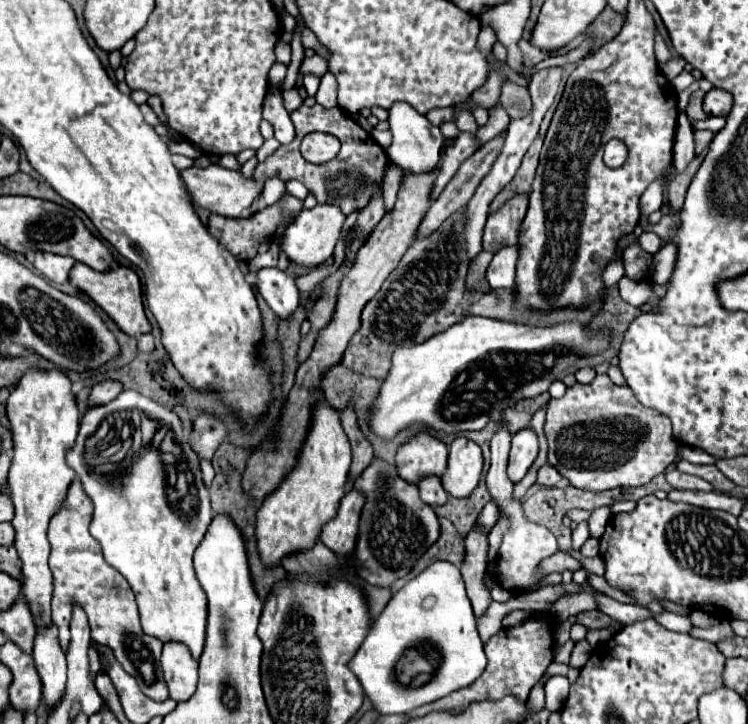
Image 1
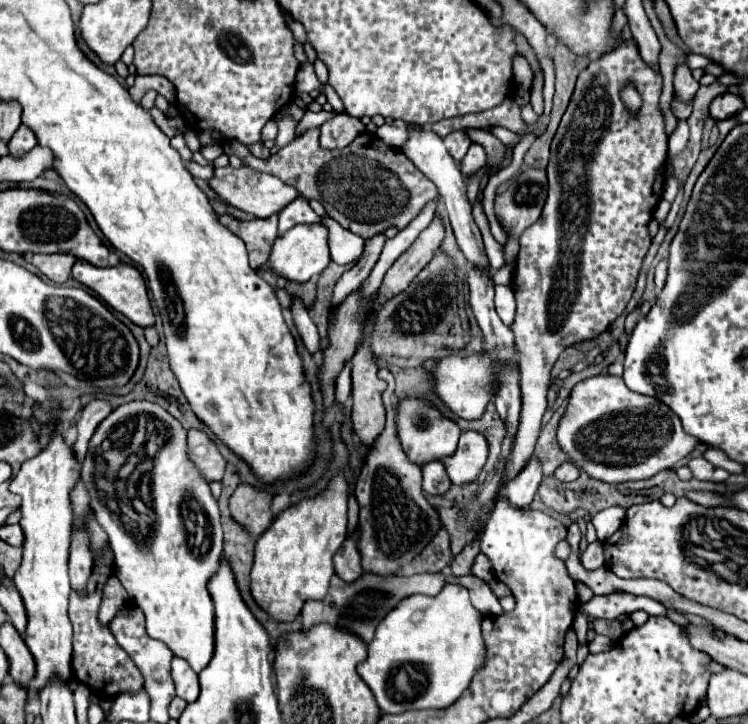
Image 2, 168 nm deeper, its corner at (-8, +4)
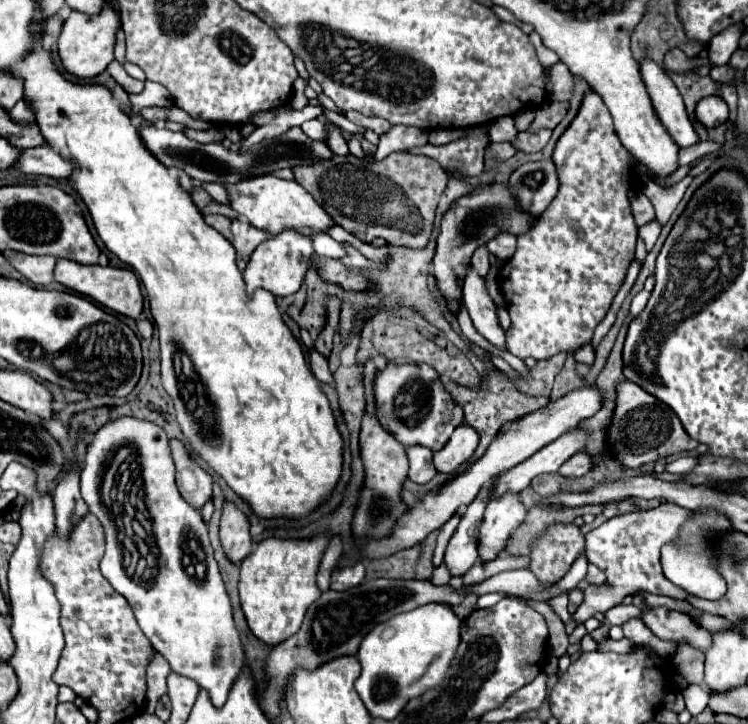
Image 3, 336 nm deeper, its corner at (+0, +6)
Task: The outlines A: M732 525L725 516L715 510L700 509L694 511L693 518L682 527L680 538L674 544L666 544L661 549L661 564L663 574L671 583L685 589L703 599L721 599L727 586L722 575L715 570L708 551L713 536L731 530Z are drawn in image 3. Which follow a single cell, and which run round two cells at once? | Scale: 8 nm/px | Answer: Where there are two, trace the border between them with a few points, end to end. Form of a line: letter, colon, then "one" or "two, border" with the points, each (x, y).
A: one

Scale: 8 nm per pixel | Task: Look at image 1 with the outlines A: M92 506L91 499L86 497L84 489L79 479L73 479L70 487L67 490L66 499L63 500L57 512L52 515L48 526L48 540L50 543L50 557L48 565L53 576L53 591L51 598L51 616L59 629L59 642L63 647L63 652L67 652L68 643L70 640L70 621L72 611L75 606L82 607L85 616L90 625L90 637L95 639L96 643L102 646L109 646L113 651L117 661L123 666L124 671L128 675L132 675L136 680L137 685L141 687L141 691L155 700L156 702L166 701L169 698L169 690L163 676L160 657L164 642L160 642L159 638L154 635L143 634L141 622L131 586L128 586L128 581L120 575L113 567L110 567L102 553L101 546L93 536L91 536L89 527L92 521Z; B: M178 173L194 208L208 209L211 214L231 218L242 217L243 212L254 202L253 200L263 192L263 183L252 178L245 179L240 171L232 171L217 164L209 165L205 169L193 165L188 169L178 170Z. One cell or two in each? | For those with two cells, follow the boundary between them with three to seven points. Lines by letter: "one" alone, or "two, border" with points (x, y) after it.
A: one
B: one

